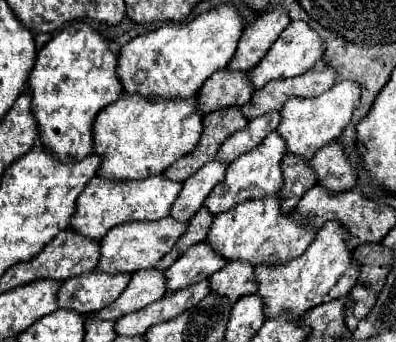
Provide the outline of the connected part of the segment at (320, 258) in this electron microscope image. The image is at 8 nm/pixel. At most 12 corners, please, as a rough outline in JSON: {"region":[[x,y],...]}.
{"region":[[330,220],[288,264],[256,266],[266,318],[298,318],[356,284],[350,232]]}

